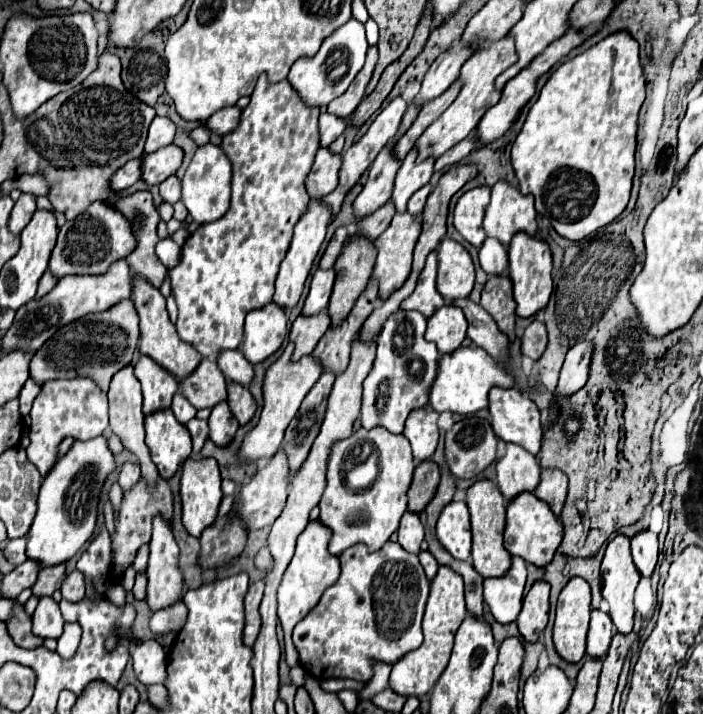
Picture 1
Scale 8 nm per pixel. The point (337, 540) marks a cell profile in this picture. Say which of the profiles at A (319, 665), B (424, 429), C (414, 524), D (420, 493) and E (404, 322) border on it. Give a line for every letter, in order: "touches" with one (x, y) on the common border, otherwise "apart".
A: touches (366, 546)
B: touches (410, 448)
C: touches (400, 520)
D: touches (409, 486)
E: touches (384, 428)

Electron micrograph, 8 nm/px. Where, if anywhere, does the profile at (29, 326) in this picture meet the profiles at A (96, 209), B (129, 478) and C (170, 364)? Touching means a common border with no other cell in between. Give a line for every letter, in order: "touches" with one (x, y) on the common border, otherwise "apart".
A: touches (93, 274)
B: apart
C: touches (131, 287)

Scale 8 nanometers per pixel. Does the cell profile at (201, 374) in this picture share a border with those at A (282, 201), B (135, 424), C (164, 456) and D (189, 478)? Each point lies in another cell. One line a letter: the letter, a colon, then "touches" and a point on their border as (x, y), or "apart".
A: touches (210, 359)
B: apart
C: apart
D: apart

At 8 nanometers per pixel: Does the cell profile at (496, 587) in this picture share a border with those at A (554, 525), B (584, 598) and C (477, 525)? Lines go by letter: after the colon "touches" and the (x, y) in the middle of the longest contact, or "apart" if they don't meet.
A: touches (520, 558)
B: apart
C: touches (505, 572)

